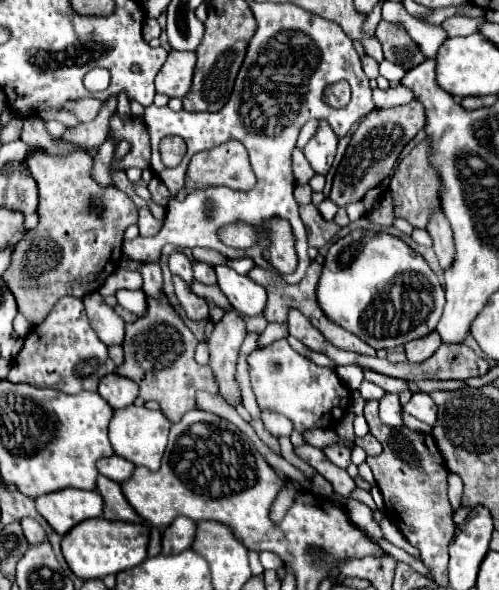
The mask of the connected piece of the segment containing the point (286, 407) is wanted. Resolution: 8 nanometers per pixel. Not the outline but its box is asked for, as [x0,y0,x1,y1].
[248,340,348,432]

